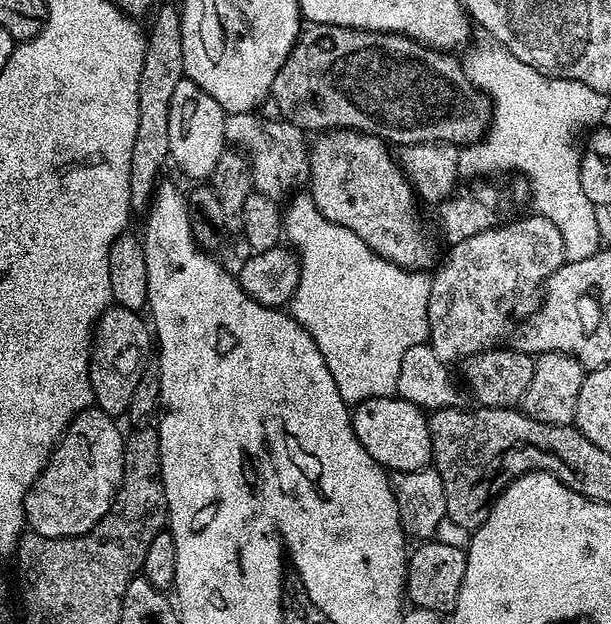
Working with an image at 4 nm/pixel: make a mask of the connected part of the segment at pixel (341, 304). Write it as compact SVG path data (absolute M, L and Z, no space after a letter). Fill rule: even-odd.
M296 195L283 211L284 238L290 239L301 262L298 287L288 310L323 353L345 403L356 405L375 397L396 396L403 353L429 337L427 305L433 280L426 272L408 271L387 261L351 229L327 221L312 195Z

